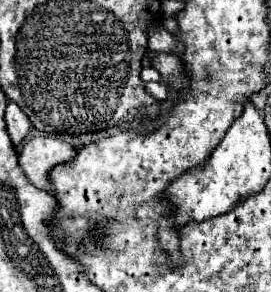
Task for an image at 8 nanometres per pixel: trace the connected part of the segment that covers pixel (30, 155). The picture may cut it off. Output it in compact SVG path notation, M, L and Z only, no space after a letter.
M34 135L24 139L18 153L18 163L32 185L50 191L46 173L52 169L52 165L68 161L70 157L74 157L74 149L68 143L62 143L50 135Z

